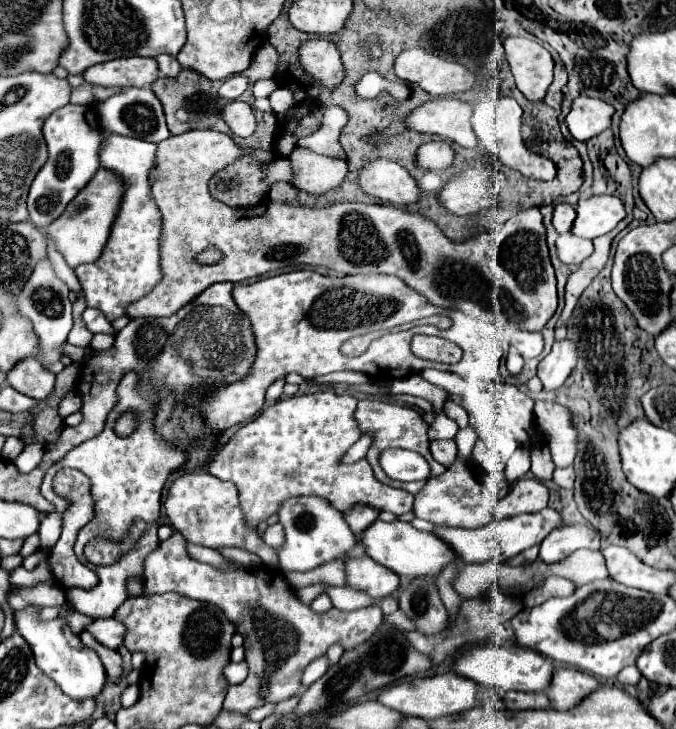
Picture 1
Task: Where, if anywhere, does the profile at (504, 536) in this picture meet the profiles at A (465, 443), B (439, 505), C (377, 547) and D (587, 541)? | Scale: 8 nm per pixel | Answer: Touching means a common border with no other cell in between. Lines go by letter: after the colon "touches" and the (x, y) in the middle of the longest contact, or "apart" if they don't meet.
A: apart
B: touches (465, 527)
C: touches (446, 545)
D: touches (550, 533)

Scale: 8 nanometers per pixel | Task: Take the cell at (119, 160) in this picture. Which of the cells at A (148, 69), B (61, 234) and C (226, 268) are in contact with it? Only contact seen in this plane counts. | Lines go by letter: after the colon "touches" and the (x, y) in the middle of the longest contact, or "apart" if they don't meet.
A: apart
B: touches (114, 217)
C: touches (158, 248)

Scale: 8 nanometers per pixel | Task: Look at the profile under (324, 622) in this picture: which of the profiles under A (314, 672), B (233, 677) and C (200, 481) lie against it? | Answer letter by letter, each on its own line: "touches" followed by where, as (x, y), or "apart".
A: touches (307, 665)
B: touches (246, 677)
C: touches (181, 535)

